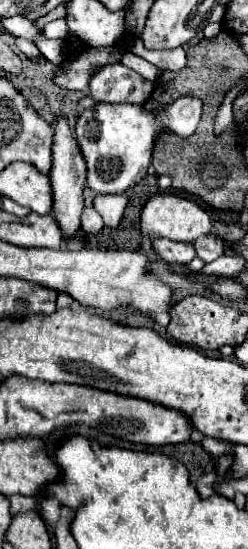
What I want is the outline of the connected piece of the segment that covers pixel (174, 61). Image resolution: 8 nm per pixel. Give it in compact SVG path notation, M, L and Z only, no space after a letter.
M139 38L133 40L131 48L129 48L133 54L145 58L147 62L155 64L159 70L181 70L187 66L187 56L185 56L185 50L183 48L173 48L173 50L147 50L143 48L143 42Z

